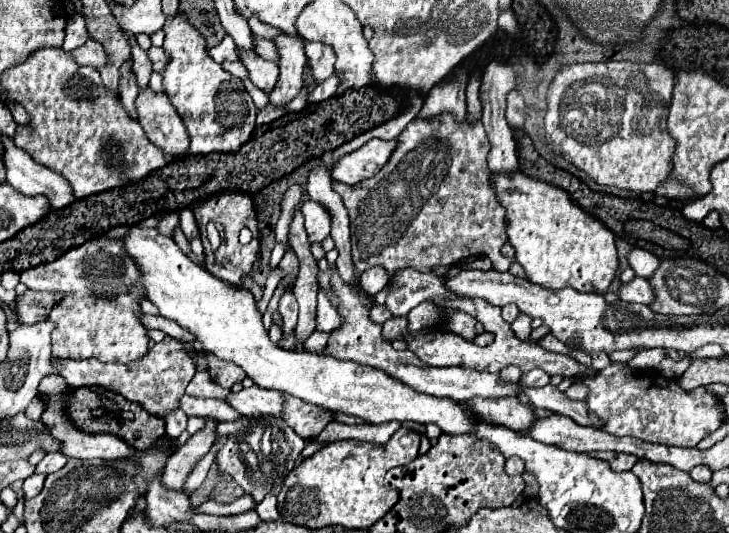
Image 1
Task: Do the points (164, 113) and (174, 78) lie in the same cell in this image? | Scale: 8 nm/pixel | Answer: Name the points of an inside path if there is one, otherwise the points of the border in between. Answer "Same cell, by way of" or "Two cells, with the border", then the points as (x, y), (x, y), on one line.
Two cells, with the border (163, 92), (165, 92), (165, 95), (168, 95), (169, 103), (173, 104), (189, 132), (189, 152)

